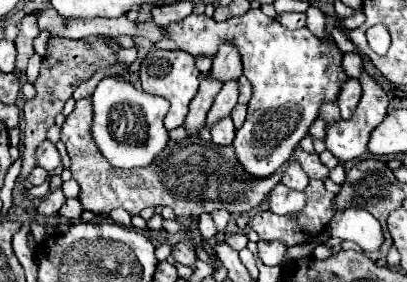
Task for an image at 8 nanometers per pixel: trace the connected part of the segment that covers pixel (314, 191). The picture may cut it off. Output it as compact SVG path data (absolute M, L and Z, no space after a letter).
M311 179L311 181L309 181L309 185L305 187L305 195L307 195L305 207L303 207L299 213L279 217L279 215L273 215L271 211L259 211L259 213L255 213L253 219L251 219L251 227L257 231L257 235L259 235L263 241L281 241L281 243L285 243L287 247L315 239L321 231L327 229L331 217L335 215L335 207L333 207L335 195L325 189L323 181L317 181L317 179Z

